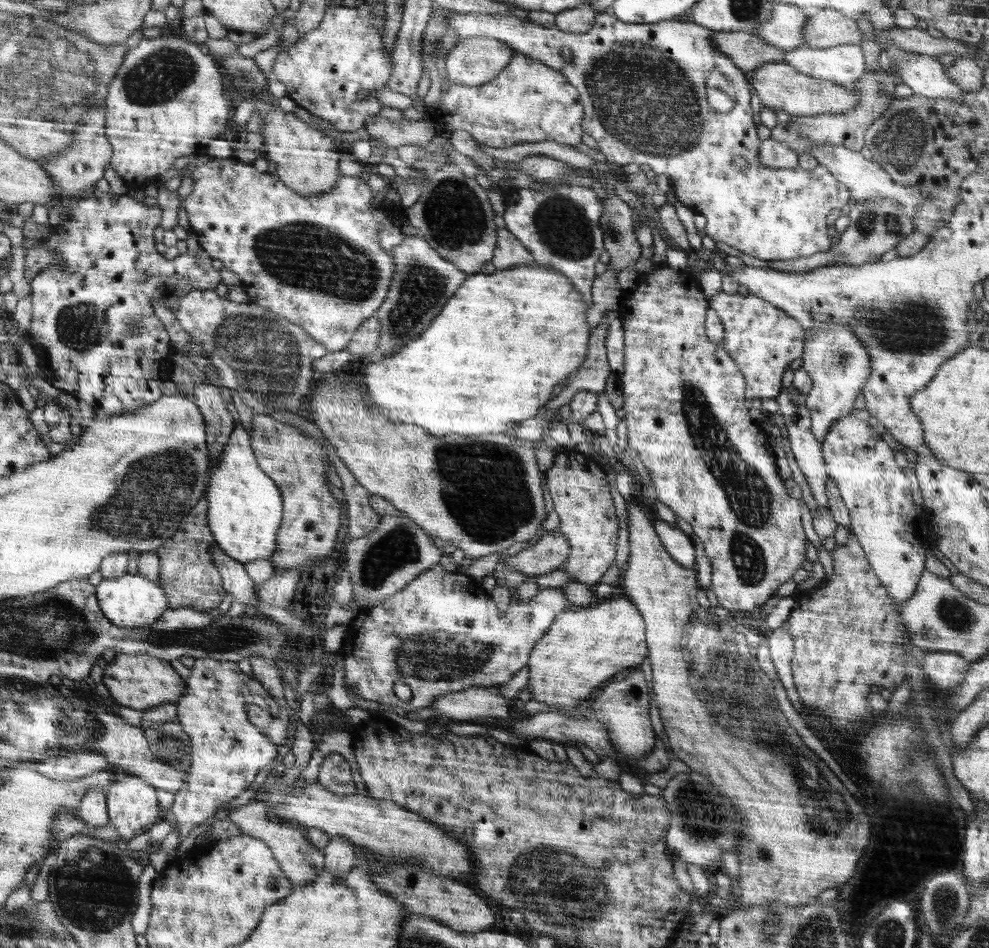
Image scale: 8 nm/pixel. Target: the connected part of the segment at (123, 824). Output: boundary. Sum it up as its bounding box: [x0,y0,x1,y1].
[109,773,165,842]

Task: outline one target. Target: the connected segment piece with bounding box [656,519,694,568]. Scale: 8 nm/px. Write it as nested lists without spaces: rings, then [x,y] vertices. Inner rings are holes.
[[[662,521],[656,522],[657,534],[668,553],[683,567],[692,568],[694,564],[694,544],[682,529],[676,530],[672,525]]]

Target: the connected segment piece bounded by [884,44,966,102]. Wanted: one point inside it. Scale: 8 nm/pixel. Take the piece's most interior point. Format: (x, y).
(926, 75)

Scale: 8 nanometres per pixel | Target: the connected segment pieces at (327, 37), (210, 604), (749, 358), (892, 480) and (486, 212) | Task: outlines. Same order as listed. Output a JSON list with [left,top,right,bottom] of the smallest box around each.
[[270,5,393,132],[157,494,230,611],[710,291,805,398],[821,413,926,615],[405,164,496,274]]

